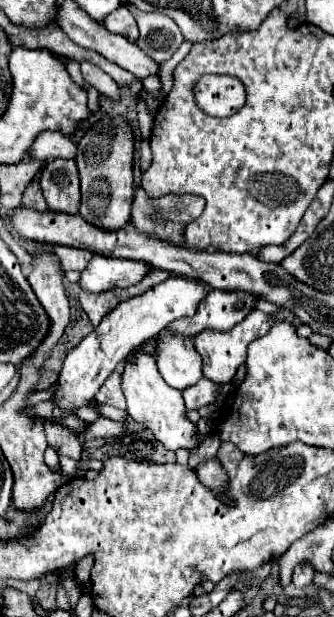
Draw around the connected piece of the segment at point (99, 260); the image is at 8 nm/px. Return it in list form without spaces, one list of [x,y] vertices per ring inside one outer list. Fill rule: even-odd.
[[[94,254],[84,272],[80,272],[80,288],[90,294],[100,294],[114,288],[128,288],[140,282],[140,276],[148,270],[148,264]]]

